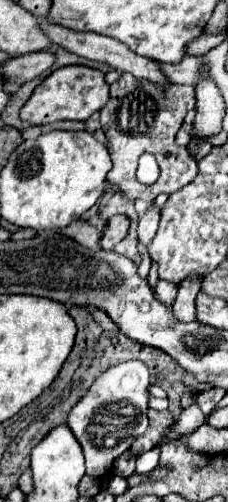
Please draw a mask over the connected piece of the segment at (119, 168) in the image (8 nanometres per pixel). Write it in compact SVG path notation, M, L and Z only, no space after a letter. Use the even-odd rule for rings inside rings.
M123 74L117 82L111 84L111 100L101 108L101 128L107 134L111 146L113 168L107 174L107 180L115 184L127 198L137 200L143 198L151 204L159 194L173 194L183 188L197 174L197 162L189 156L185 148L175 144L175 134L179 132L185 114L195 106L195 90L193 86L169 84L165 88L149 82L133 78L131 74ZM143 152L151 152L157 158L161 168L161 176L153 184L141 184L135 176L137 160Z

